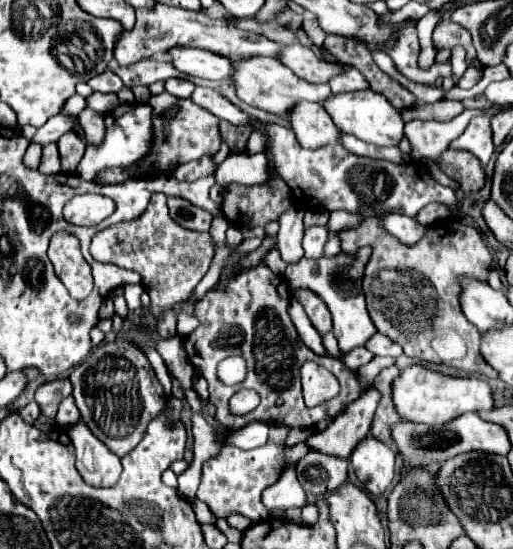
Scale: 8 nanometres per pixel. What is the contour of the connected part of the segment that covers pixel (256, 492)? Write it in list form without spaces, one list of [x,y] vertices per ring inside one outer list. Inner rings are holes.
[[[272,425],[270,427],[270,441],[264,447],[258,449],[238,449],[238,447],[222,447],[218,455],[210,457],[204,461],[204,475],[198,487],[196,497],[204,501],[216,517],[228,517],[232,513],[248,517],[252,523],[266,521],[268,519],[268,509],[260,501],[260,493],[270,487],[282,473],[284,465],[284,439],[288,435],[288,427],[282,425]]]

